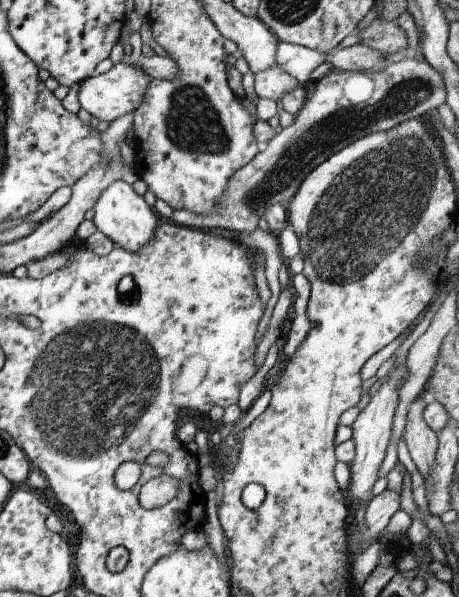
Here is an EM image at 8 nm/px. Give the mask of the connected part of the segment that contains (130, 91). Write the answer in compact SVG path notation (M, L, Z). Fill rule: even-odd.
M125 58L120 63L118 62L117 65L114 65L114 68L110 69L107 73L87 78L79 84L78 103L80 109L86 110L99 121L107 122L138 109L142 104L144 93L148 89L150 77L140 69L138 63L132 65L127 60Z

